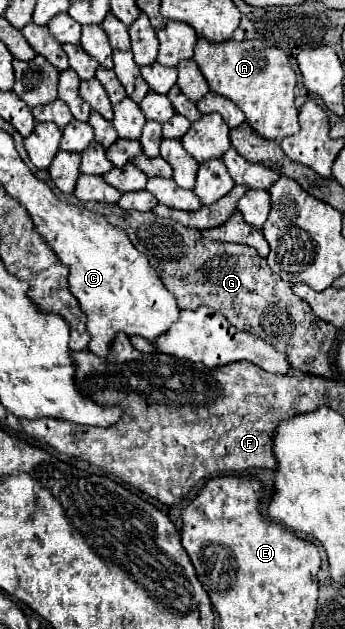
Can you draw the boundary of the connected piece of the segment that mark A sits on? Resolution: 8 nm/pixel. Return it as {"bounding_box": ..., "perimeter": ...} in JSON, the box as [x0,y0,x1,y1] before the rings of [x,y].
{"bounding_box":[194,38,300,142],"perimeter":[[[198,38],[194,46],[194,62],[208,80],[210,90],[230,98],[246,114],[246,122],[262,138],[282,142],[286,136],[292,136],[300,130],[298,110],[294,106],[296,74],[290,68],[284,50],[266,46],[260,40],[228,40],[224,44],[212,44],[204,38]]]}

